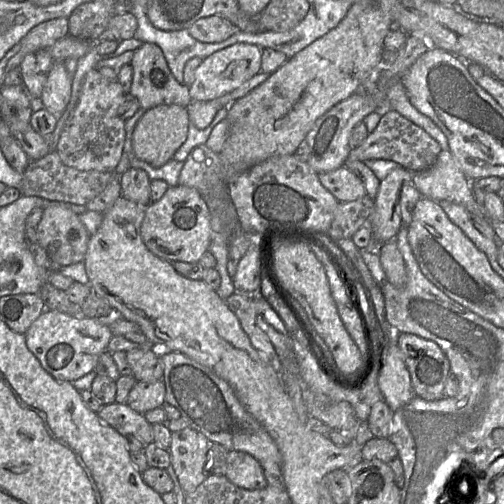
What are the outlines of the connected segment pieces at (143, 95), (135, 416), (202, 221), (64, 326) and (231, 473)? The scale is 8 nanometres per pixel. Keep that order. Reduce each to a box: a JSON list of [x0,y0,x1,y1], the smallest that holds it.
[[130,42,192,110],[97,402,154,445],[141,186,211,263],[24,309,113,382],[224,451,268,489]]

